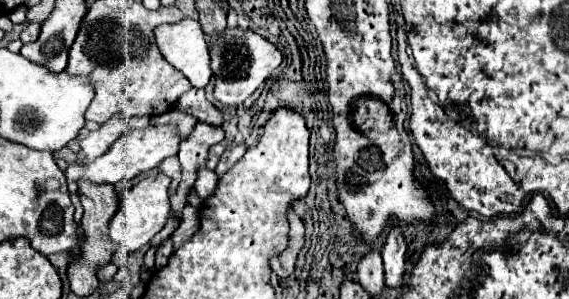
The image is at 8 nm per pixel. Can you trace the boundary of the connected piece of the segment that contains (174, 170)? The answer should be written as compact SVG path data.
M167 159L163 163L159 163L159 171L165 173L167 177L171 177L171 185L169 185L169 195L173 195L177 191L177 185L181 181L181 167L179 167L179 159Z

